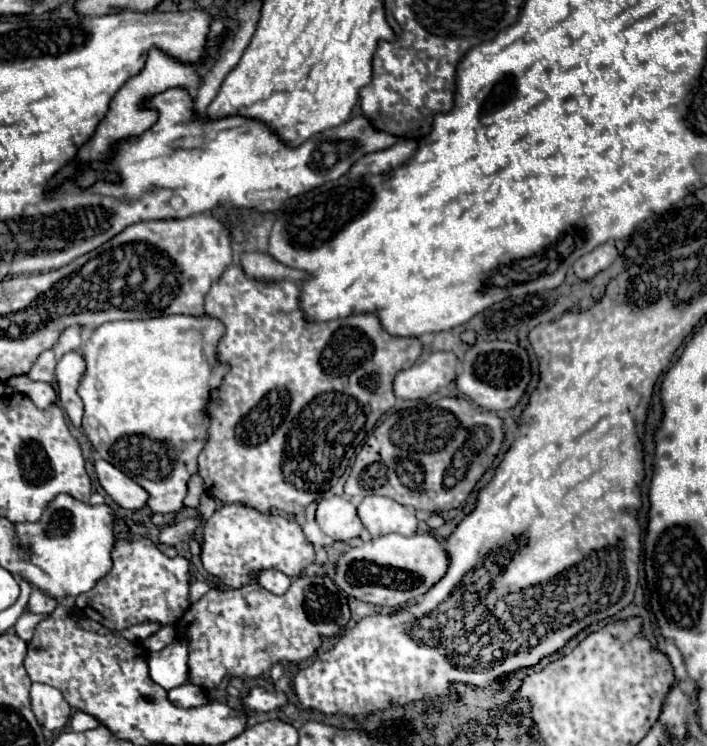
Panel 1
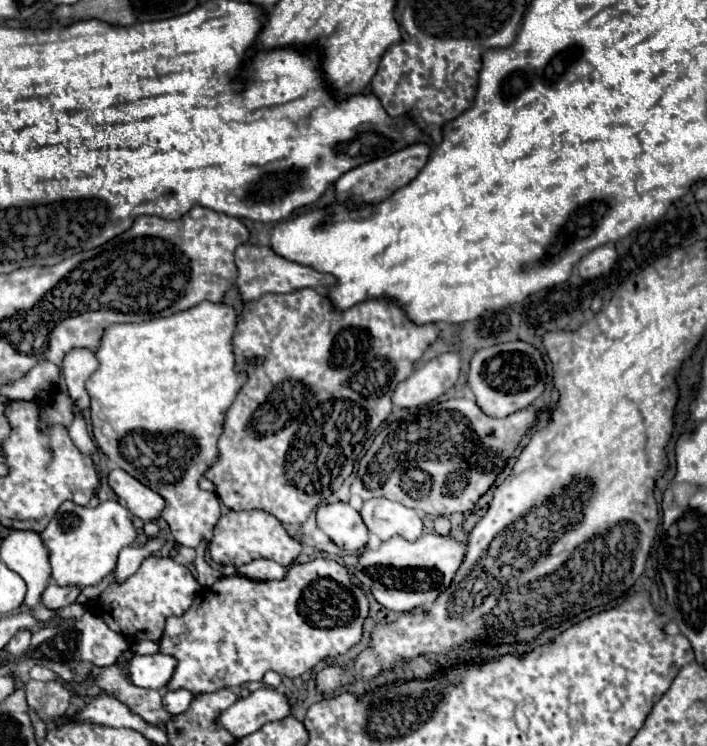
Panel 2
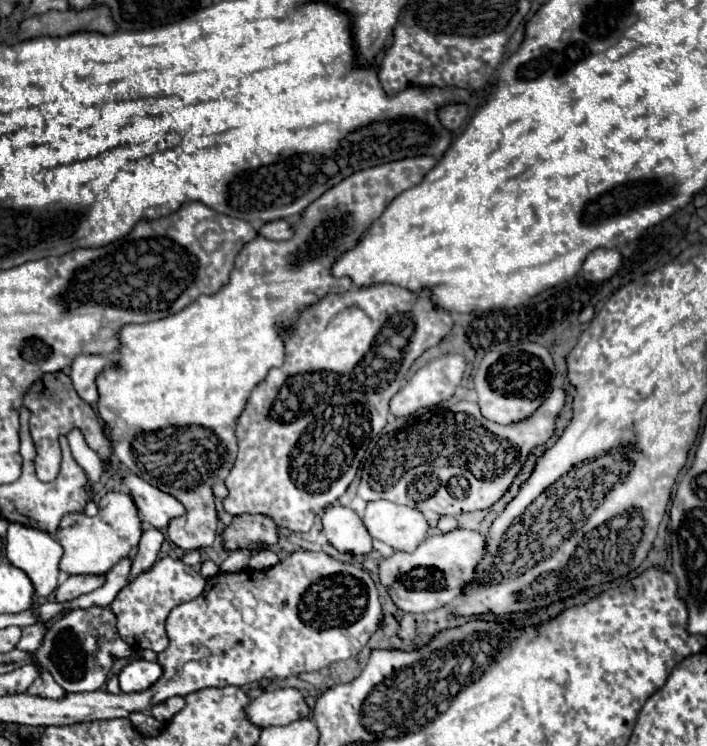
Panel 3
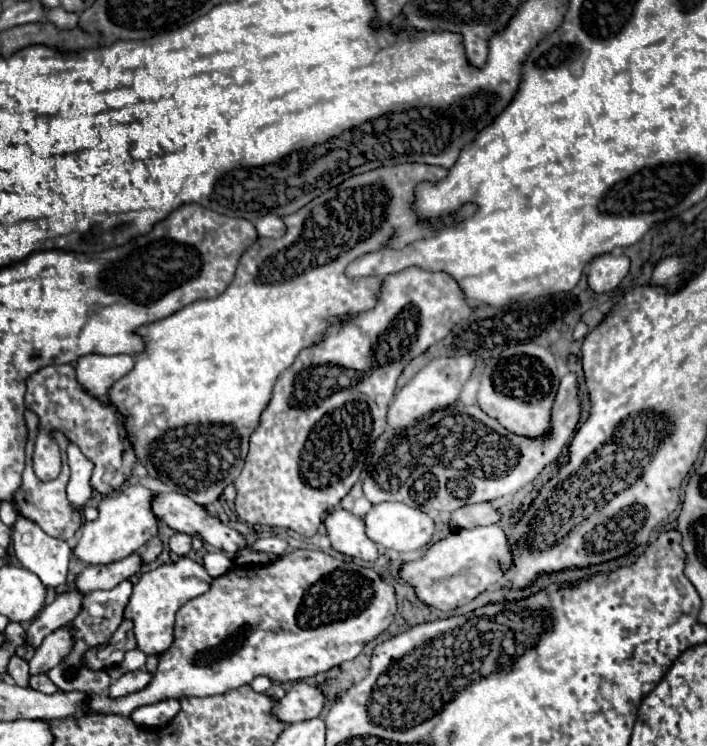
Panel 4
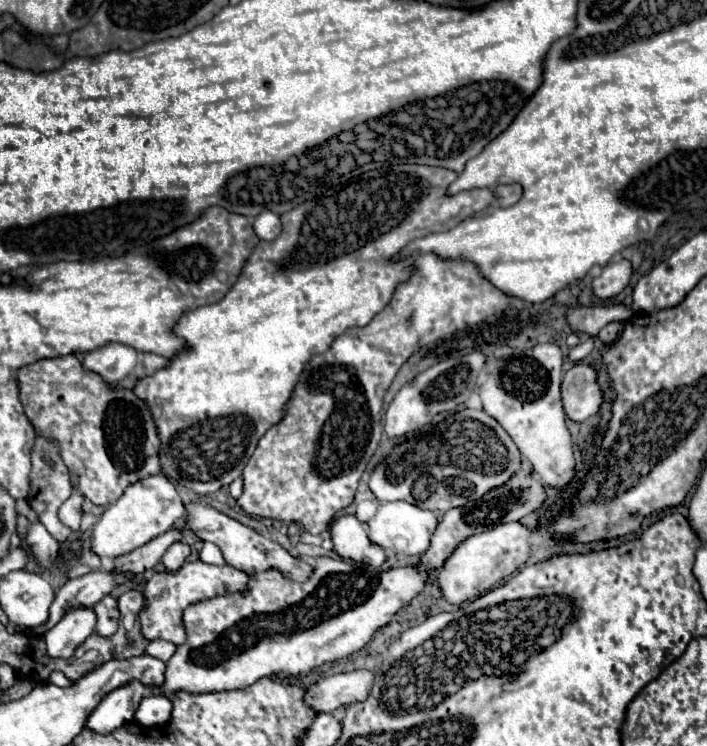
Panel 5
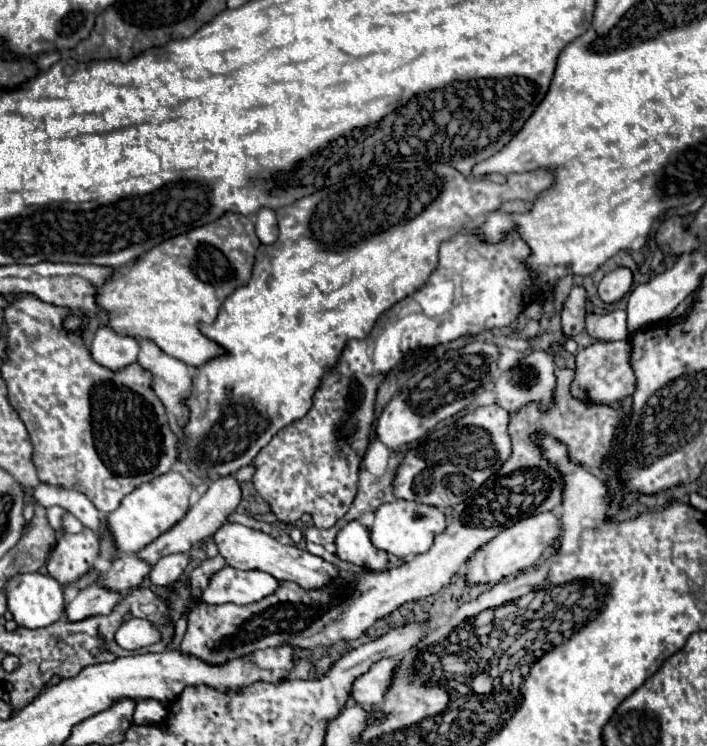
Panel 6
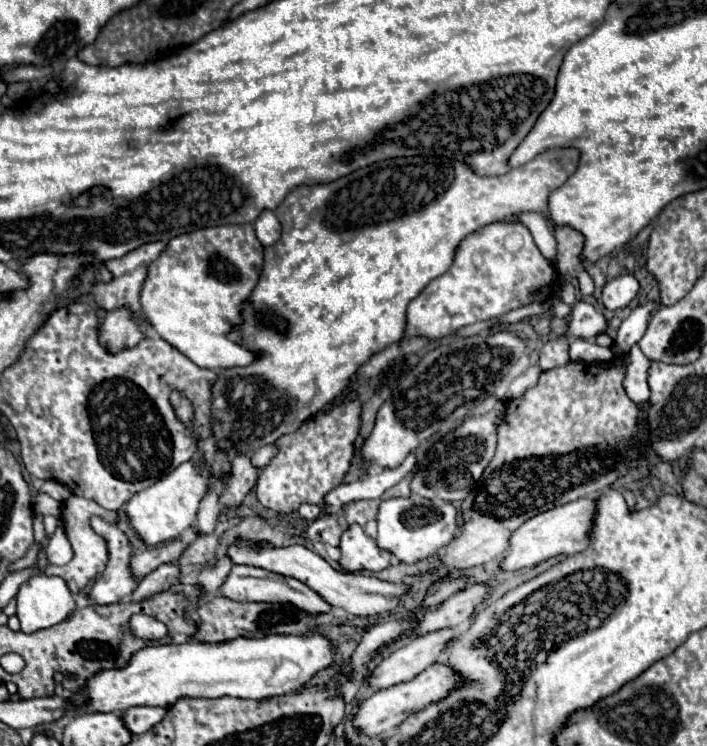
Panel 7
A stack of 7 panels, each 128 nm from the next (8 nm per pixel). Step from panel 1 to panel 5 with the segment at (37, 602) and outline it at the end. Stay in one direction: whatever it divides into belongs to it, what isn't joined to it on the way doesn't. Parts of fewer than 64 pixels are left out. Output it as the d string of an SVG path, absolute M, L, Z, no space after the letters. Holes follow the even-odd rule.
M184 524L174 526L168 532L156 536L154 540L150 540L148 544L144 544L144 546L140 546L140 548L136 548L136 550L120 556L120 558L116 558L116 570L118 572L128 572L128 574L134 574L134 576L144 574L146 570L152 570L160 562L162 554L166 552L166 548L170 544L182 542L184 530L186 530Z

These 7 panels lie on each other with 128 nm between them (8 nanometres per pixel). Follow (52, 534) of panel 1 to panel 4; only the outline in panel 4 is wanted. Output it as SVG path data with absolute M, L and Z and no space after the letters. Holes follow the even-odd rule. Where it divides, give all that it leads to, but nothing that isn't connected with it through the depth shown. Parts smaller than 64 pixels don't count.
M130 484L114 496L106 496L98 506L98 518L94 522L84 522L82 536L74 548L74 556L84 564L110 564L122 560L148 544L158 536L162 522L152 512L154 492L142 484Z

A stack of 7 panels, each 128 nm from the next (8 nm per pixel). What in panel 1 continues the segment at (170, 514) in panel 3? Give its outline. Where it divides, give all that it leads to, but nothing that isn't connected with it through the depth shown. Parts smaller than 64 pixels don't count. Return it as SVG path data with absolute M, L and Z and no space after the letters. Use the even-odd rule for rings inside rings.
M96 460L94 464L96 476L100 480L100 486L108 492L108 496L126 510L142 510L148 504L148 492L136 484L132 478L122 474L118 468L114 468L106 460Z

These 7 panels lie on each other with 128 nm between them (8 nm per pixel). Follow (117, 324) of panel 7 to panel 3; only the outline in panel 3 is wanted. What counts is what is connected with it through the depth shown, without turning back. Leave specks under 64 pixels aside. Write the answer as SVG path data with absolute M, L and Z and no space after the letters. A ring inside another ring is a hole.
M80 354L74 360L74 370L70 372L72 384L78 392L78 396L88 402L96 404L98 400L98 388L96 388L96 378L106 370L106 368L118 368L116 362L110 356L86 356Z

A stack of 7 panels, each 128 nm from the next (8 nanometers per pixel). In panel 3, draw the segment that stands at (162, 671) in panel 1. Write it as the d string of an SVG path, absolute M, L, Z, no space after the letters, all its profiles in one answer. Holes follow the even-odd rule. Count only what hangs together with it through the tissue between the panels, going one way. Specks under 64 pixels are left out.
M132 660L120 670L120 690L122 692L142 692L152 686L162 674L162 668L156 662Z

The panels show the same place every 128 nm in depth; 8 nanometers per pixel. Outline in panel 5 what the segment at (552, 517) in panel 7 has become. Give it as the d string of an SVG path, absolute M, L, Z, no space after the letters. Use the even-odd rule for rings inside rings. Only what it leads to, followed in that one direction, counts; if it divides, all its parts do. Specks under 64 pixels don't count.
M522 522L498 524L492 532L482 532L480 536L470 536L452 552L452 556L444 562L444 568L438 570L438 584L442 594L452 604L462 604L466 600L474 600L478 594L492 590L504 578L512 576L520 566L526 564L530 556L530 538L532 530Z

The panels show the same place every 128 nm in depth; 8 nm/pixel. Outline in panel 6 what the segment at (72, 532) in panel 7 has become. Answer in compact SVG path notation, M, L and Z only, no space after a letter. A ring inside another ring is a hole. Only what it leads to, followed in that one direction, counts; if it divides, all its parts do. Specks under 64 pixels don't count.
M92 530L64 534L48 558L48 574L62 586L76 582L94 568L98 558L98 540Z

